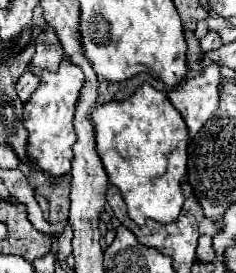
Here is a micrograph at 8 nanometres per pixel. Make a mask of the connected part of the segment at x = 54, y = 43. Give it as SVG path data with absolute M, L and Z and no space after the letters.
M47 27L35 41L35 55L29 63L29 71L39 75L41 71L57 71L63 59L63 45L53 27Z

